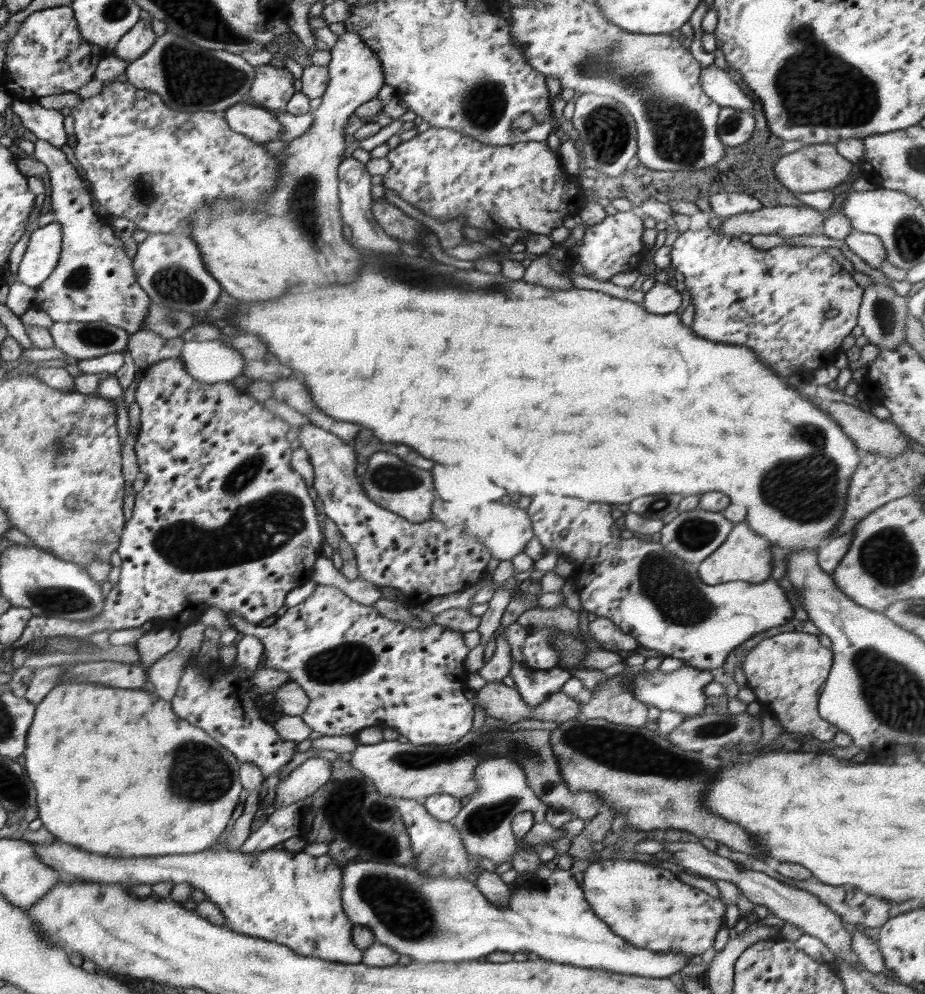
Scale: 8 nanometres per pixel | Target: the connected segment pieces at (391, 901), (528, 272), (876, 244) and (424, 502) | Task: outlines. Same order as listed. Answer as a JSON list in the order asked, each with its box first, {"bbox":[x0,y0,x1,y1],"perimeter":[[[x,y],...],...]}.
[{"bbox":[342,862,694,978],"perimeter":[[[352,862],[352,864],[346,865],[346,868],[343,870],[342,888],[342,907],[344,913],[348,915],[348,919],[352,921],[352,924],[366,925],[372,933],[374,933],[375,941],[386,944],[394,948],[396,952],[406,954],[417,962],[462,962],[478,959],[496,950],[501,950],[513,954],[516,952],[522,952],[524,954],[532,952],[532,954],[539,956],[538,958],[540,959],[553,961],[554,963],[570,964],[581,968],[602,969],[604,971],[644,976],[647,978],[672,978],[672,976],[677,977],[680,971],[686,968],[686,966],[690,966],[692,960],[694,960],[694,957],[684,955],[682,952],[652,951],[650,949],[636,947],[636,945],[632,945],[632,943],[628,943],[626,939],[616,935],[602,919],[596,916],[596,913],[588,905],[588,902],[586,902],[584,892],[580,885],[580,878],[575,878],[570,870],[563,870],[562,868],[556,868],[550,878],[544,880],[544,888],[542,888],[542,890],[527,890],[526,887],[518,890],[517,887],[513,887],[509,895],[509,904],[505,906],[505,908],[496,908],[479,892],[479,888],[474,882],[468,881],[464,877],[433,877],[429,876],[426,872],[416,870],[413,866],[396,865],[393,862]]]},{"bbox":[524,253,573,290],"perimeter":[[[544,253],[540,258],[531,262],[525,268],[524,280],[526,284],[546,286],[546,288],[558,288],[558,290],[569,290],[573,287],[570,278],[562,278],[561,274],[552,269],[550,265],[550,254]]]},{"bbox":[844,229,886,268],"perimeter":[[[852,229],[844,237],[844,242],[850,248],[850,252],[860,256],[872,268],[880,268],[882,262],[886,260],[886,248],[884,248],[883,242],[875,234]]]},{"bbox":[360,451,437,523],"perimeter":[[[385,451],[375,452],[367,464],[360,480],[370,500],[413,523],[432,519],[432,503],[437,499],[437,493],[428,470],[408,465],[400,457]]]}]

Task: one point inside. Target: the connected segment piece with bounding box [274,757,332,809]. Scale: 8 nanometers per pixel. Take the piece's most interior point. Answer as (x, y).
(309, 776)

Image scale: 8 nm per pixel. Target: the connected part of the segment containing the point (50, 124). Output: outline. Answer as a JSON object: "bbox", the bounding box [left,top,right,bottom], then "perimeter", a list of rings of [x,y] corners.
{"bbox":[10,101,68,149],"perimeter":[[[13,101],[10,107],[17,122],[32,131],[40,140],[48,141],[55,149],[66,144],[68,134],[60,111],[42,108],[38,101]]]}

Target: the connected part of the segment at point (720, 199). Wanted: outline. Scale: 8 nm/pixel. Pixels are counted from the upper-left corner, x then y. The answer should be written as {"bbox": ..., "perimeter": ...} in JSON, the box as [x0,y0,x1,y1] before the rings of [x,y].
{"bbox":[709,191,763,218],"perimeter":[[[740,191],[713,193],[709,196],[709,202],[714,214],[722,216],[722,218],[738,213],[755,211],[763,207],[763,204],[757,198]]]}

